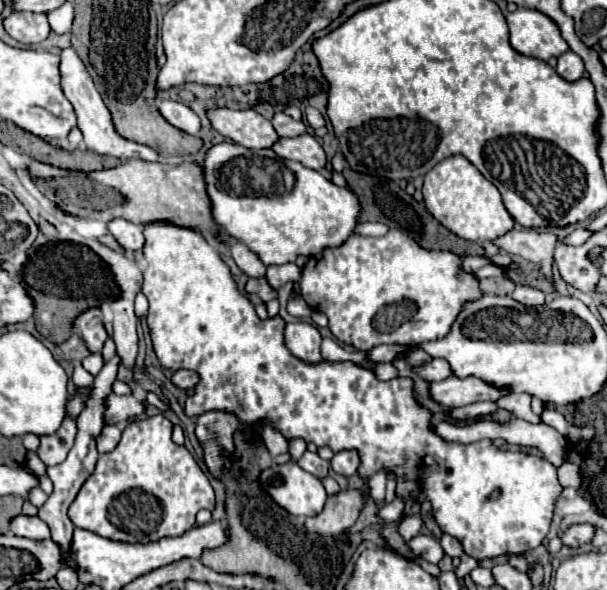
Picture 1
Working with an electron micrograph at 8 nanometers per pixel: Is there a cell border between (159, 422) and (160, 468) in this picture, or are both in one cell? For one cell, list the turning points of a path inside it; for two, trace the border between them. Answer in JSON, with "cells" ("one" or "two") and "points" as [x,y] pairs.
{"cells":"one","points":[[154,444]]}

